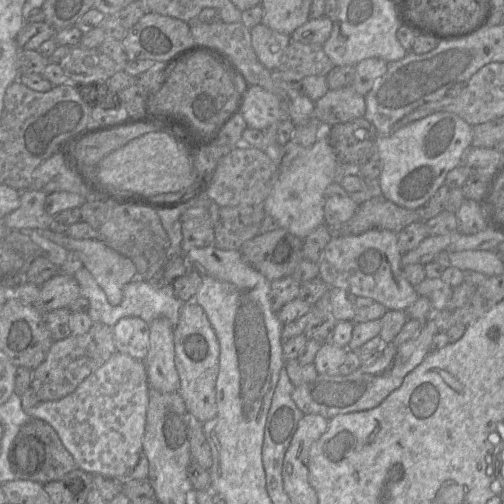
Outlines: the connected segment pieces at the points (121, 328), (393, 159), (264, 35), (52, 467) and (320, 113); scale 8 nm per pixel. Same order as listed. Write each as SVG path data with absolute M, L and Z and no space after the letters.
M138 317L121 318L112 328L116 351L144 361L149 350L149 324Z
M436 112L411 122L388 135L380 135L376 143L377 159L381 163L378 177L382 196L409 210L416 210L427 202L444 184L447 173L462 163L466 151L472 146L472 127L451 112Z
M263 23L251 28L250 34L252 47L259 61L268 70L275 72L291 41L290 35L272 30Z
M30 418L20 427L9 450L9 463L16 480L28 480L39 484L62 479L77 465L72 455L61 442L56 431L45 421Z
M351 86L331 90L314 102L314 117L323 127L361 118L366 111L365 96Z

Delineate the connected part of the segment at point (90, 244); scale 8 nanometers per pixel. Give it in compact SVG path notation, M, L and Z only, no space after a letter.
M49 229L41 231L41 234L44 238L62 246L67 251L78 252L83 267L93 276L112 306L117 306L121 303L124 286L135 278L138 278L138 273L134 263L129 258L108 247L99 239L76 240L69 237L67 234L54 233Z

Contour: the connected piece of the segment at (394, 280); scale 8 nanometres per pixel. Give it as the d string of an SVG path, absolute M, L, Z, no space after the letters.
M369 230L348 236L333 233L318 263L319 278L330 288L343 289L356 297L370 298L385 306L387 310L405 310L419 295L404 277L401 257L395 232Z

